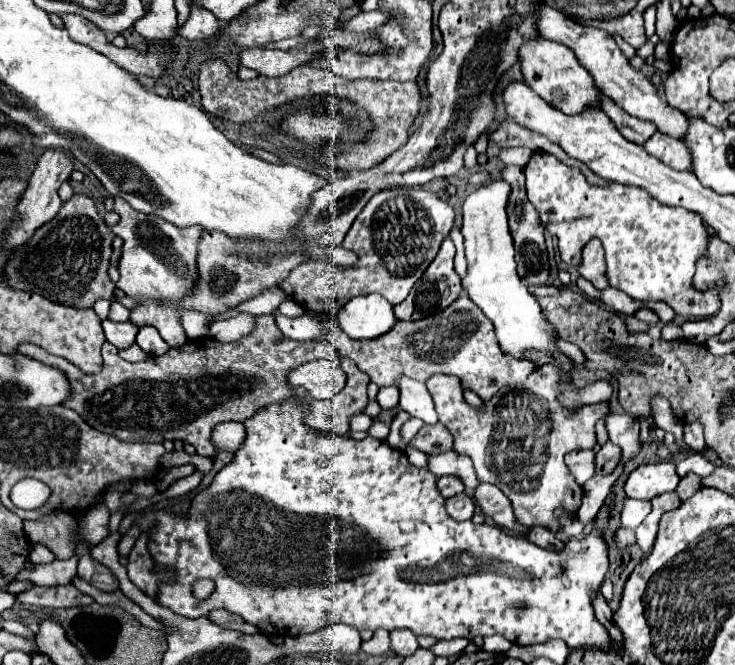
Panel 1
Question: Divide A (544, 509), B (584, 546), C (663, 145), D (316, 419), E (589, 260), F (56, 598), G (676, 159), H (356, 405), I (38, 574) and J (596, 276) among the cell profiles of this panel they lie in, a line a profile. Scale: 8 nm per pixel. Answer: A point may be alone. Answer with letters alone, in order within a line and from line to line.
A
B
C G
D H
E J
F
I

